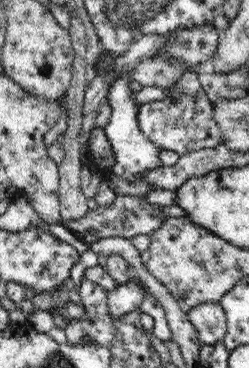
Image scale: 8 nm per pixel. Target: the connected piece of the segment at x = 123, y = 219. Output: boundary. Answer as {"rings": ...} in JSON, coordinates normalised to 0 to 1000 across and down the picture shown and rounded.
{"rings":[[[474,530],[438,560],[394,560],[382,571],[345,576],[317,598],[253,598],[241,611],[293,628],[321,655],[353,668],[426,644],[530,647],[542,639],[602,639],[643,617],[643,609],[675,590],[651,582],[647,557],[606,557],[582,543],[582,533]]]}

